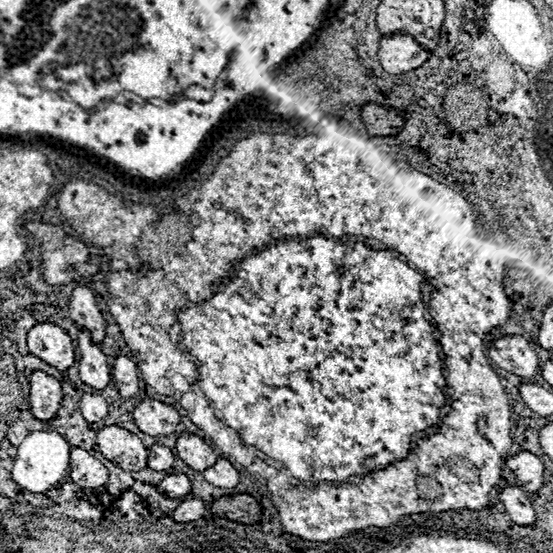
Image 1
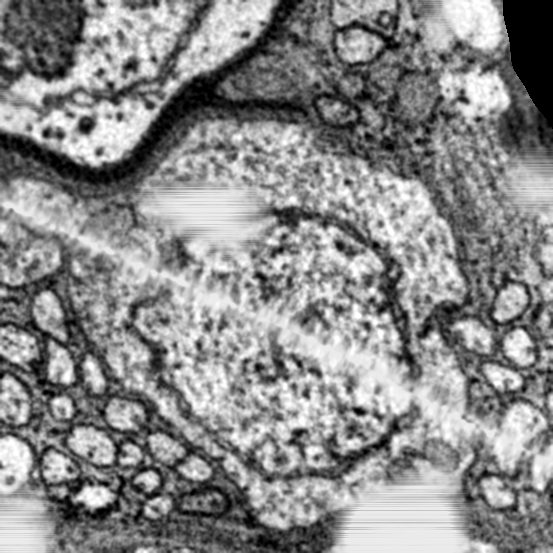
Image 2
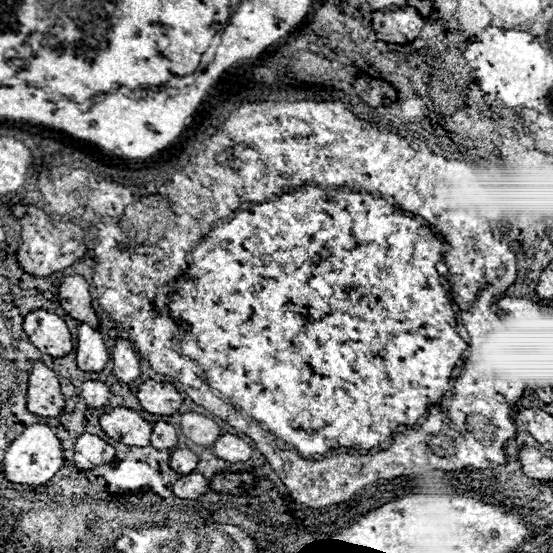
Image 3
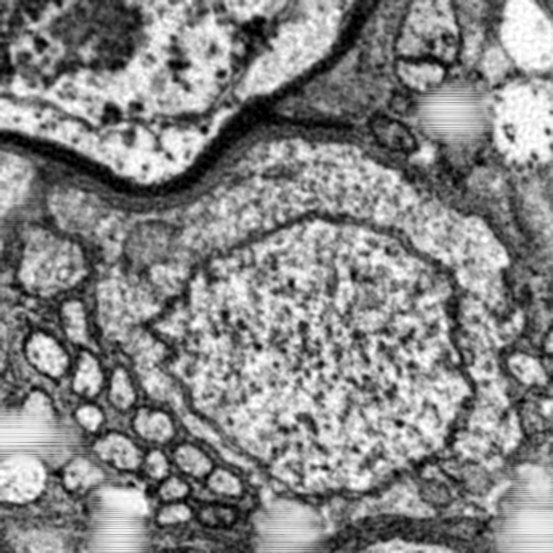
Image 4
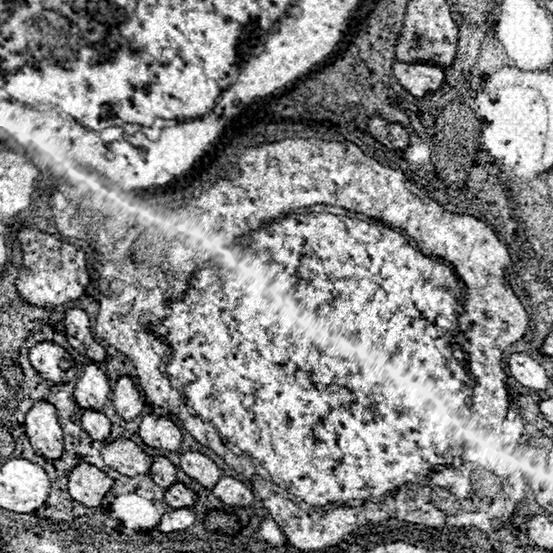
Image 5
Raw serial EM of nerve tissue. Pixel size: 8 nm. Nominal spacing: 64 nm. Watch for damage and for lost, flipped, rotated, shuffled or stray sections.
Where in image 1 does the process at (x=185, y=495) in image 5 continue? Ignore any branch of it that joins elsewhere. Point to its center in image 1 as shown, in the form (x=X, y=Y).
(x=177, y=486)

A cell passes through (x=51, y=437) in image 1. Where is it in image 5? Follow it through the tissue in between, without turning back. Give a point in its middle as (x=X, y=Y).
(x=20, y=486)

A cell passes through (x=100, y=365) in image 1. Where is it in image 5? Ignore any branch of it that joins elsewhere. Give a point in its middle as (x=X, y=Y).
(x=92, y=392)

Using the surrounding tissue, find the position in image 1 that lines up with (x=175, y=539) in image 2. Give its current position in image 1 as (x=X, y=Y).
(x=201, y=548)

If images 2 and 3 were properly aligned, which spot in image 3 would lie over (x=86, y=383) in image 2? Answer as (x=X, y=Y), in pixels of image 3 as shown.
(x=117, y=363)

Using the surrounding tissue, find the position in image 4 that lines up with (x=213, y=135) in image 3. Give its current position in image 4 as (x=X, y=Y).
(x=225, y=164)

